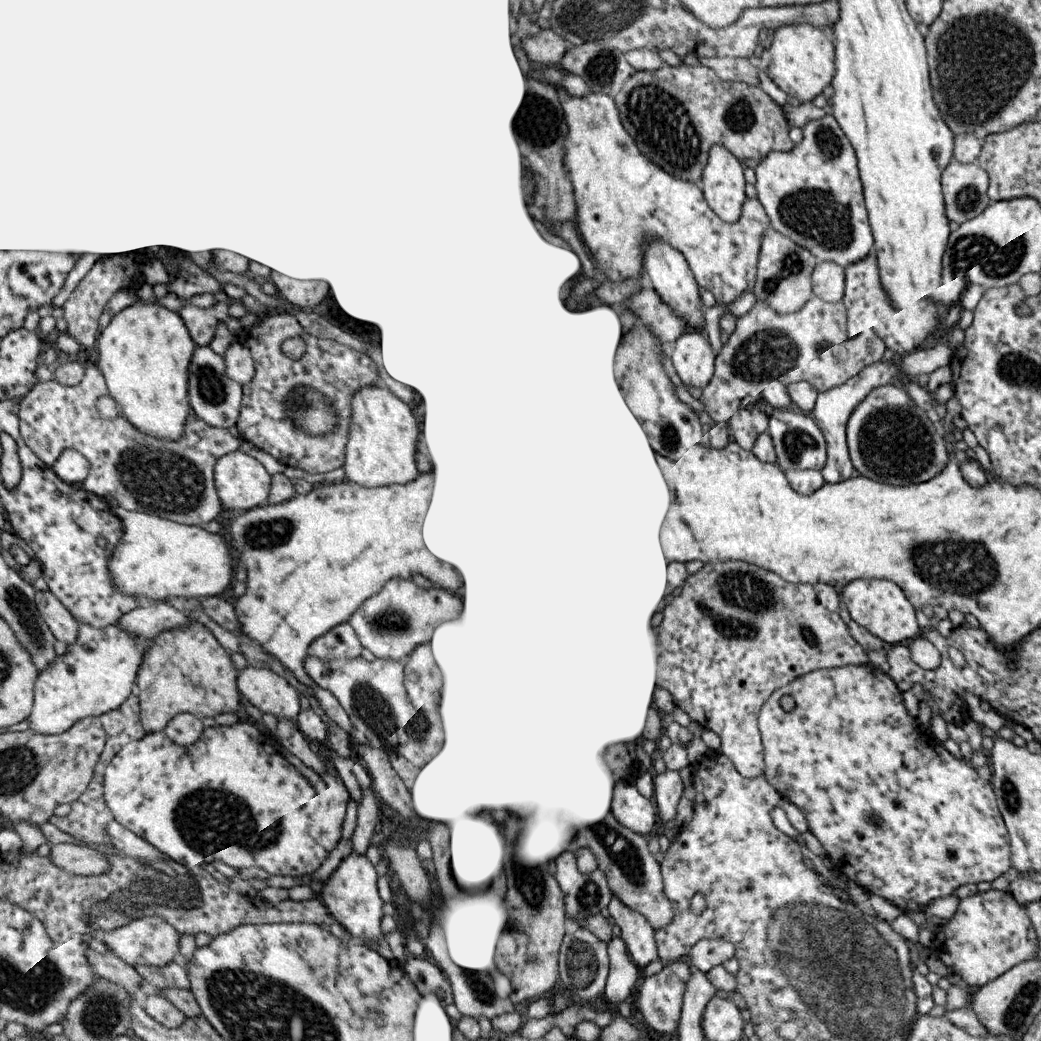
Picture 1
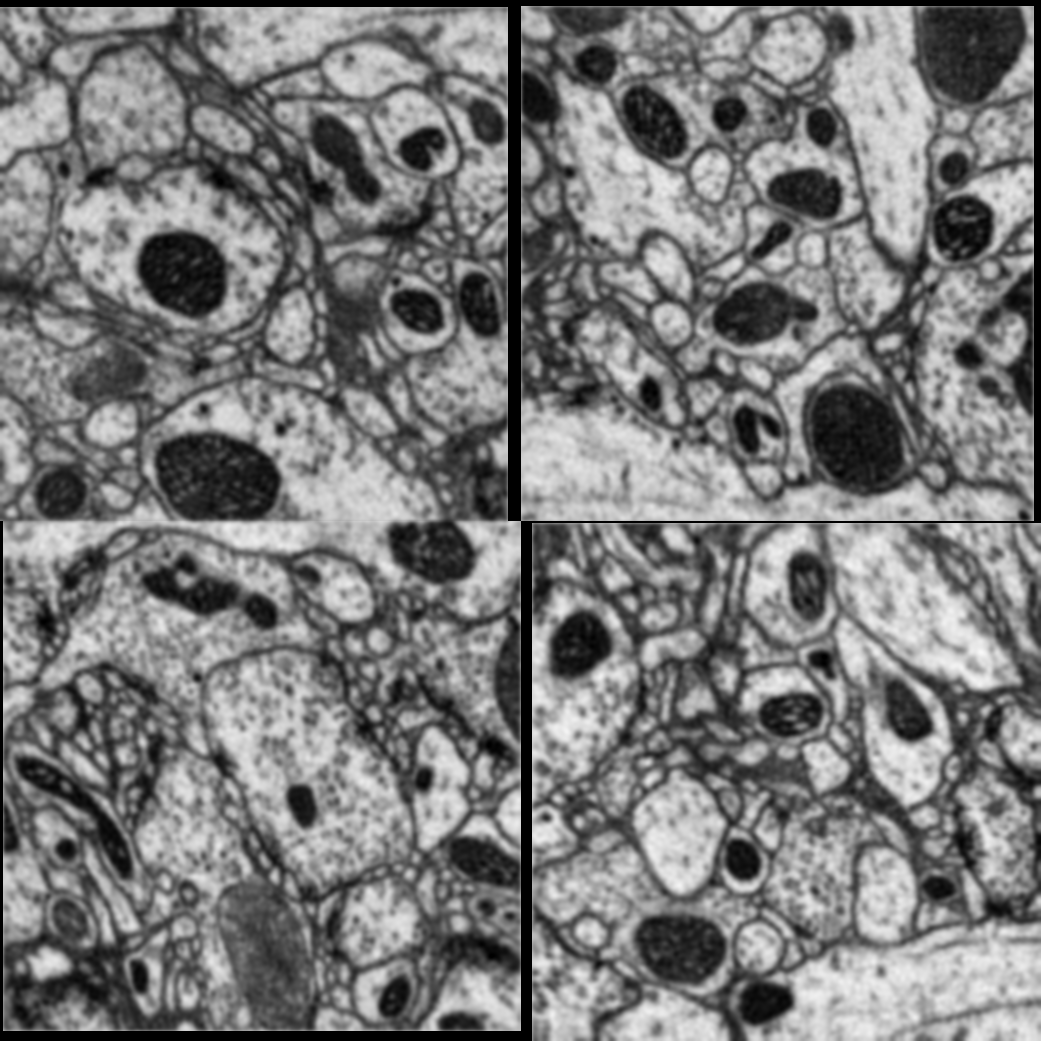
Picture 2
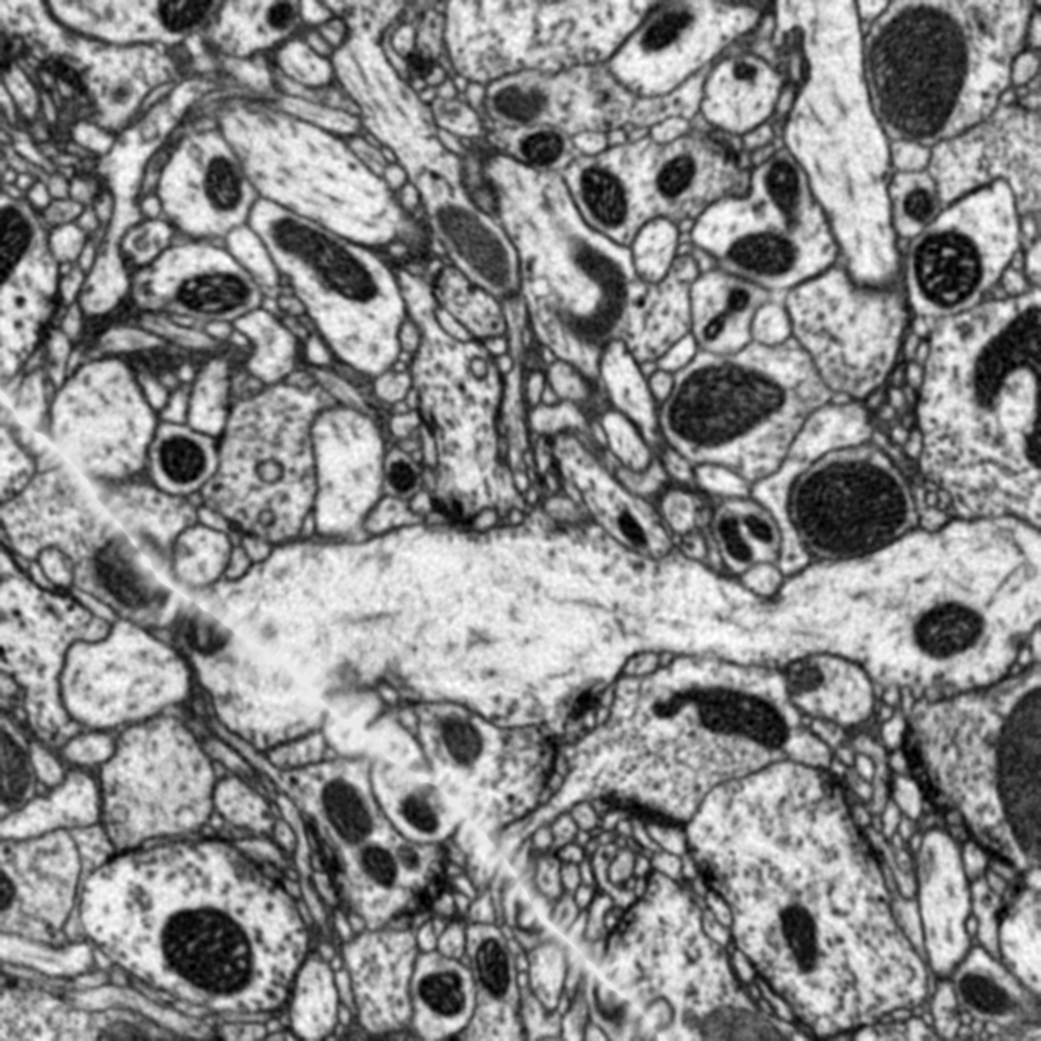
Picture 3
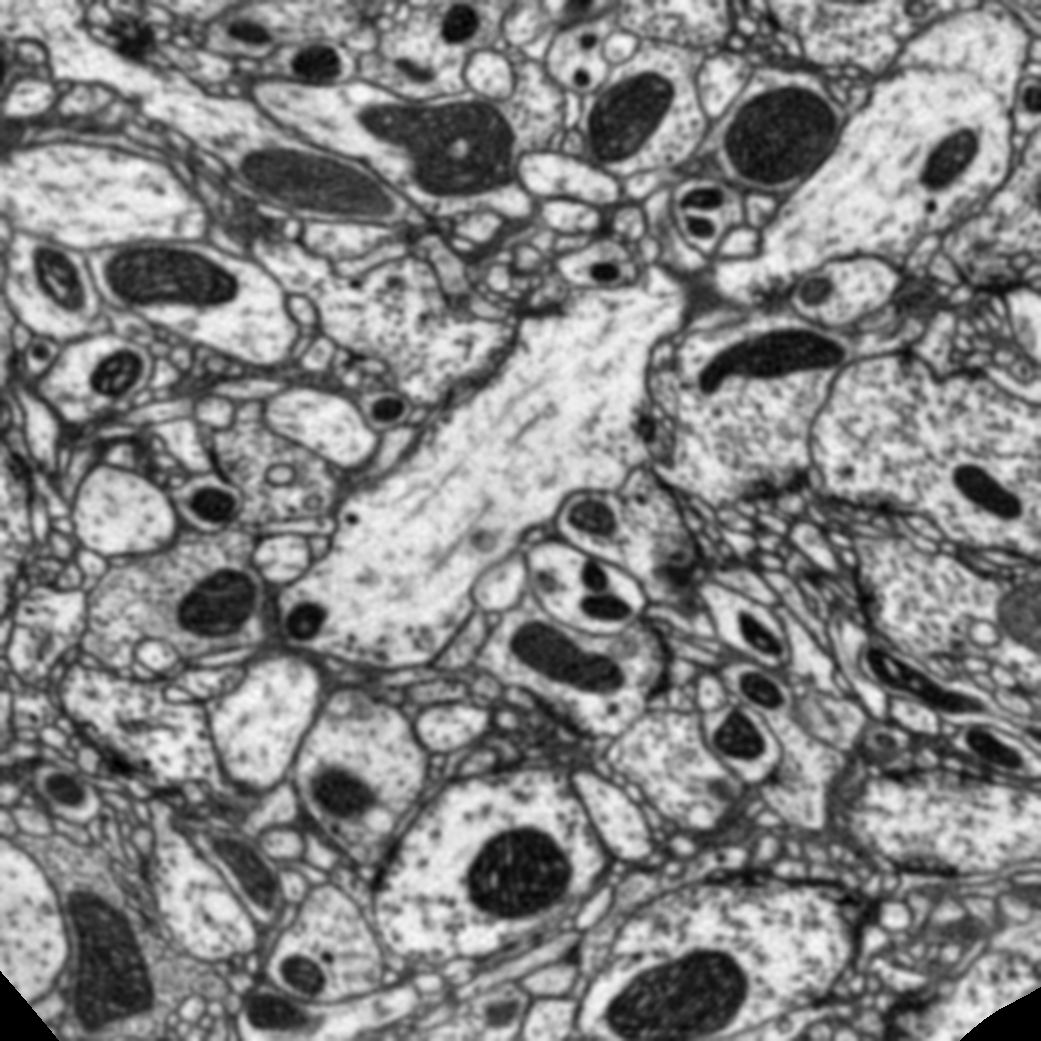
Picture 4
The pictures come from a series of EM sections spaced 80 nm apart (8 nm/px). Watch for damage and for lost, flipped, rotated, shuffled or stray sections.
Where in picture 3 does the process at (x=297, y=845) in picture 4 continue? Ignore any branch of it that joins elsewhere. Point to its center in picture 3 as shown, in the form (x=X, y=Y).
(x=51, y=772)

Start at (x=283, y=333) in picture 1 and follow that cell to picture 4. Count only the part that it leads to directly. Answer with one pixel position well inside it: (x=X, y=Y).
(x=248, y=452)

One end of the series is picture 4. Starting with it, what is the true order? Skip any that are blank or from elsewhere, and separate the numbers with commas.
4, 3, 2, 1

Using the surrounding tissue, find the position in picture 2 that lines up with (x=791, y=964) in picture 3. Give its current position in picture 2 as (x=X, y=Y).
(x=296, y=837)

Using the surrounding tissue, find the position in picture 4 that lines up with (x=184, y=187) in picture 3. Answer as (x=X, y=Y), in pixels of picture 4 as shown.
(x=27, y=292)

